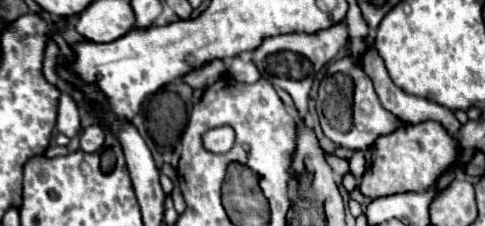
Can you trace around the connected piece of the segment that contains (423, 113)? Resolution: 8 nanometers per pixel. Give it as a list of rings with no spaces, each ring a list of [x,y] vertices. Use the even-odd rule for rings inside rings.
[[[368,48],[368,50],[364,52],[364,56],[362,56],[362,68],[364,68],[364,72],[370,76],[370,80],[374,82],[374,90],[376,90],[376,94],[378,94],[382,106],[384,106],[388,112],[394,112],[404,124],[418,124],[418,122],[426,122],[426,120],[436,120],[436,122],[440,122],[452,136],[458,134],[460,122],[456,120],[454,112],[450,112],[448,108],[444,108],[444,106],[440,106],[440,104],[436,104],[436,102],[430,102],[430,100],[426,100],[426,98],[418,98],[418,96],[412,96],[412,94],[406,94],[404,90],[400,90],[400,88],[390,80],[388,72],[386,72],[386,68],[384,68],[384,62],[382,62],[382,58],[378,56],[378,52],[376,52],[374,48]]]

